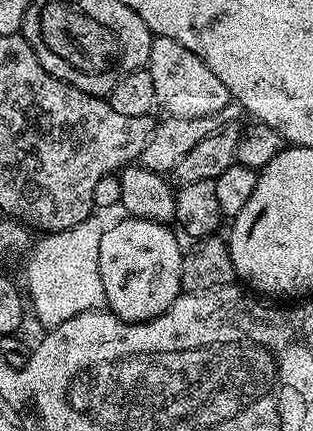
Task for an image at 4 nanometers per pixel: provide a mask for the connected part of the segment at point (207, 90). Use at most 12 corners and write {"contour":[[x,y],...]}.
{"contour":[[174,38],[146,65],[168,116],[219,116],[226,86]]}

